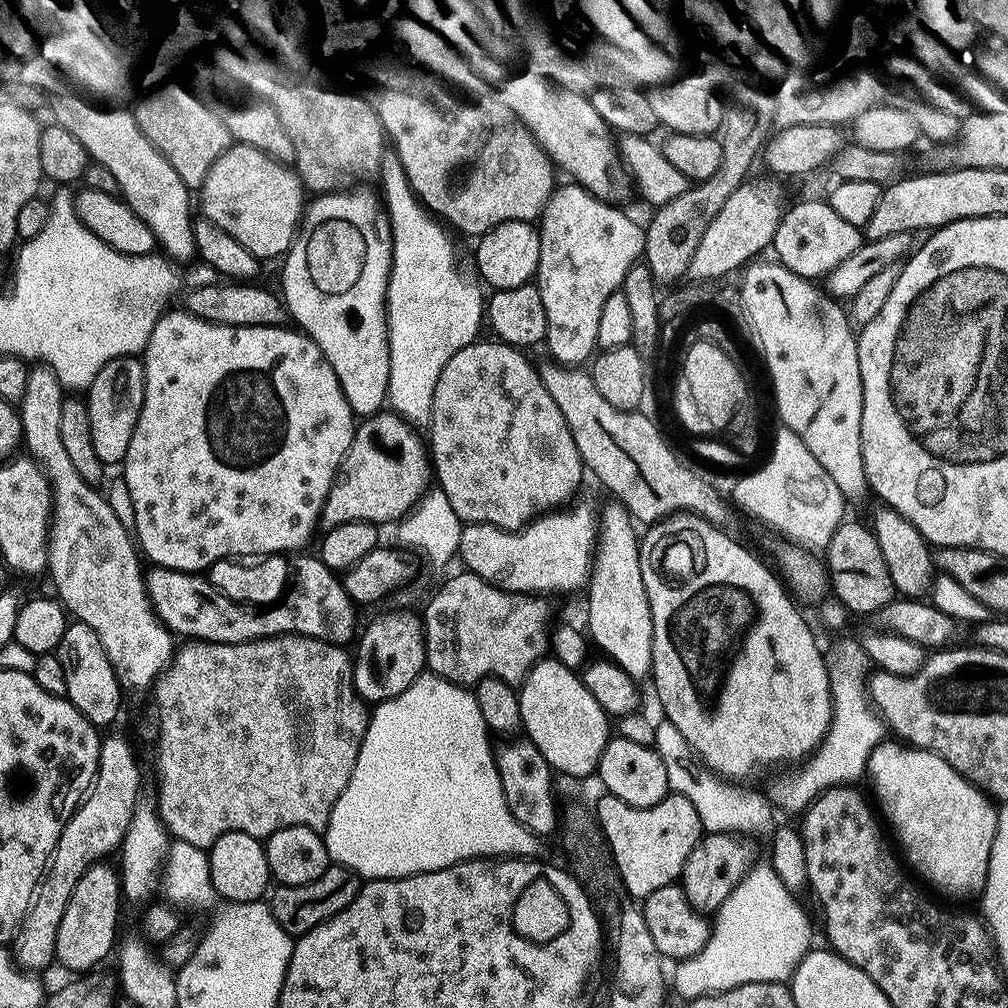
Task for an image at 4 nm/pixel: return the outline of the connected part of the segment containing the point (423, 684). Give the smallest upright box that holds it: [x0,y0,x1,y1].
[328,674,537,880]

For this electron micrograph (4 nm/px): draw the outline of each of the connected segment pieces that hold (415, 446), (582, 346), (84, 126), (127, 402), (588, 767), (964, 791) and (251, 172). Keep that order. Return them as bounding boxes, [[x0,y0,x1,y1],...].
[[320,410,434,529],[534,182,644,366],[52,96,196,262],[86,356,144,466],[518,658,610,776],[866,742,998,893],[198,143,306,262]]

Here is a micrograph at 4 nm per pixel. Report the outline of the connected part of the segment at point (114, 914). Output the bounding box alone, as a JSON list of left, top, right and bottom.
[55,862,122,974]

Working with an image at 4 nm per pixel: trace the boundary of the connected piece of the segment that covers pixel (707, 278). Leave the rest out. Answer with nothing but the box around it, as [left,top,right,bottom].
[687,181,783,282]

